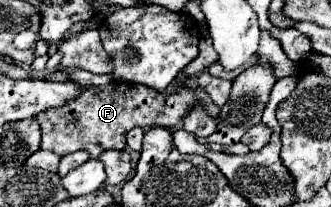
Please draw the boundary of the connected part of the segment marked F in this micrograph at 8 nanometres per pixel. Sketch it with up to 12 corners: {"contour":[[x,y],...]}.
{"contour":[[126,81],[82,89],[40,113],[40,149],[98,157],[132,127],[176,127],[204,89]]}

